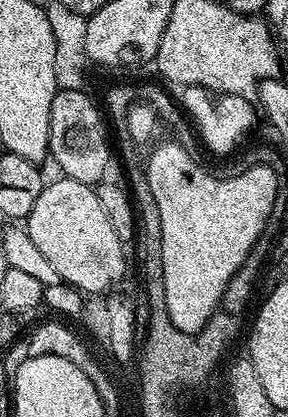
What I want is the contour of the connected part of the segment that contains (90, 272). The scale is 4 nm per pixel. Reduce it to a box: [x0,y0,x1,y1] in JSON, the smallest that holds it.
[25,176,129,295]

